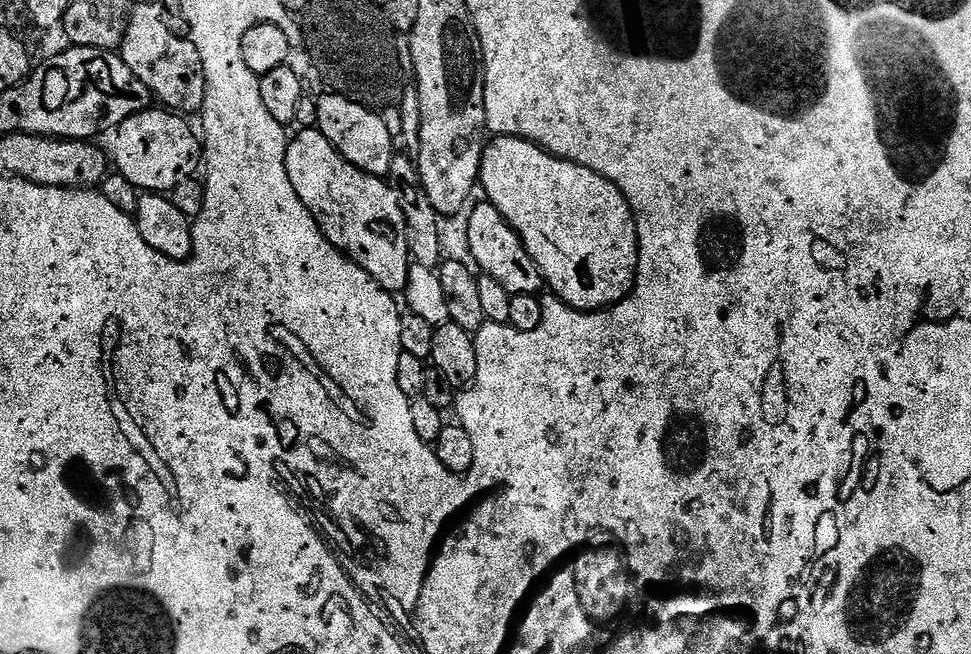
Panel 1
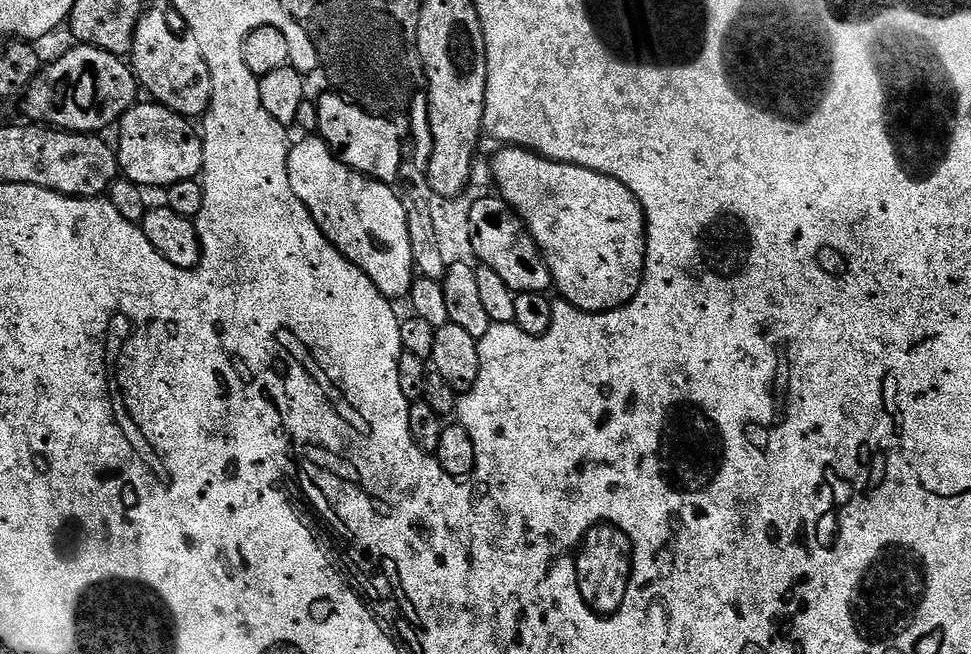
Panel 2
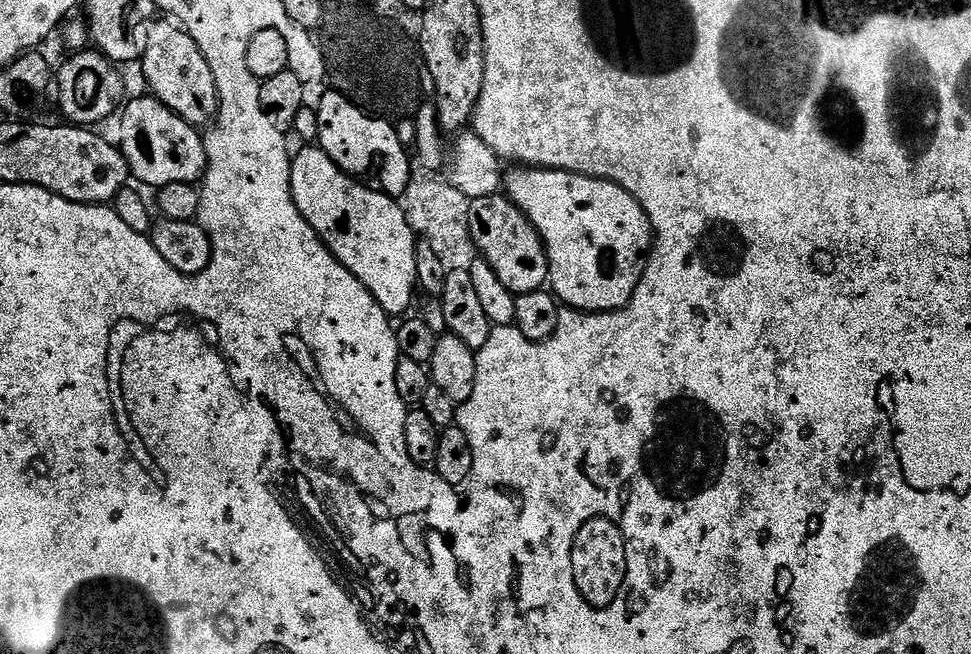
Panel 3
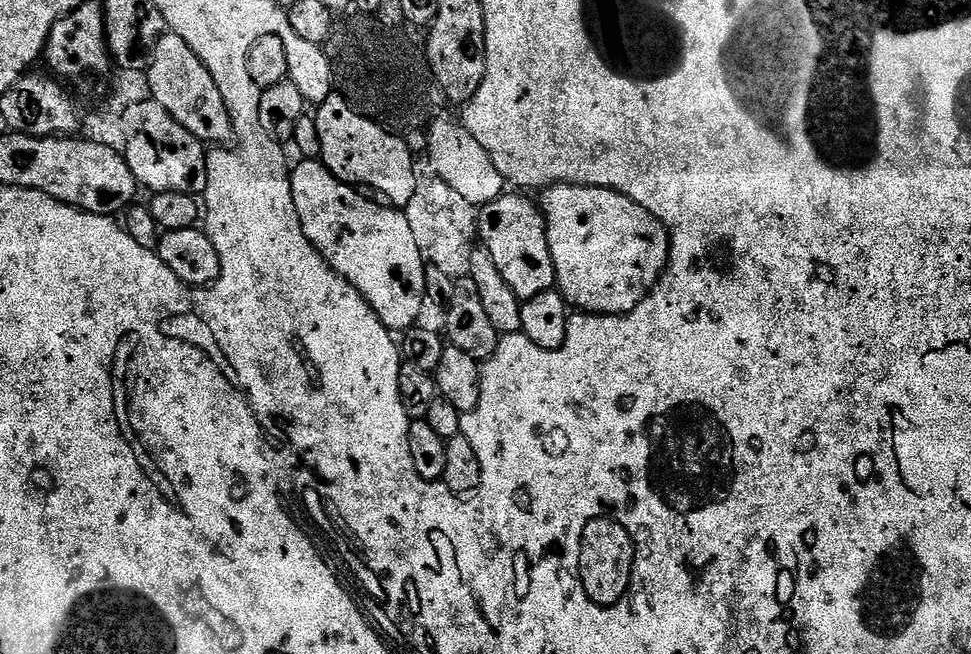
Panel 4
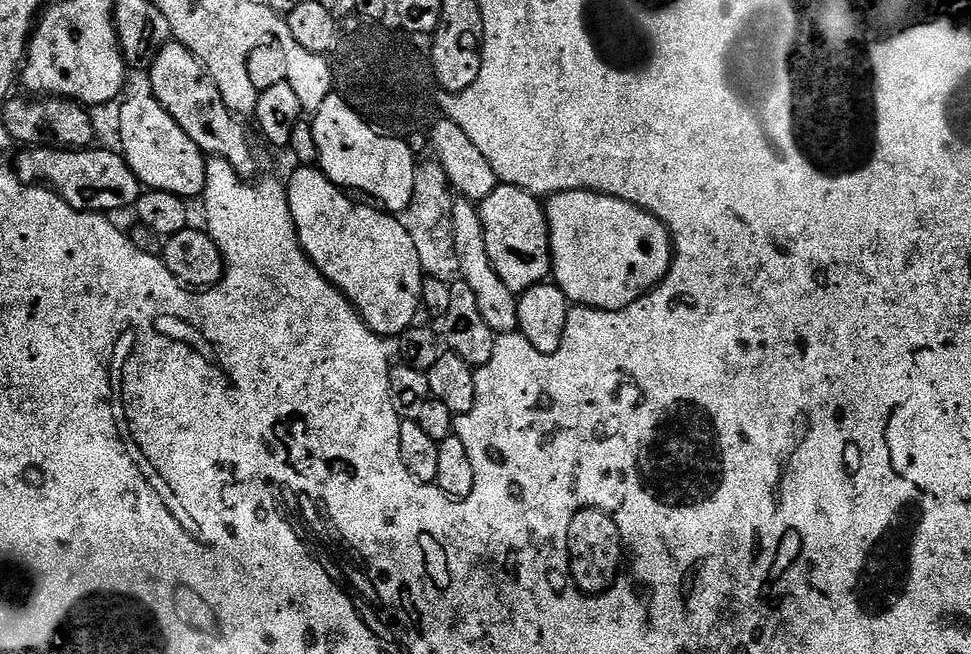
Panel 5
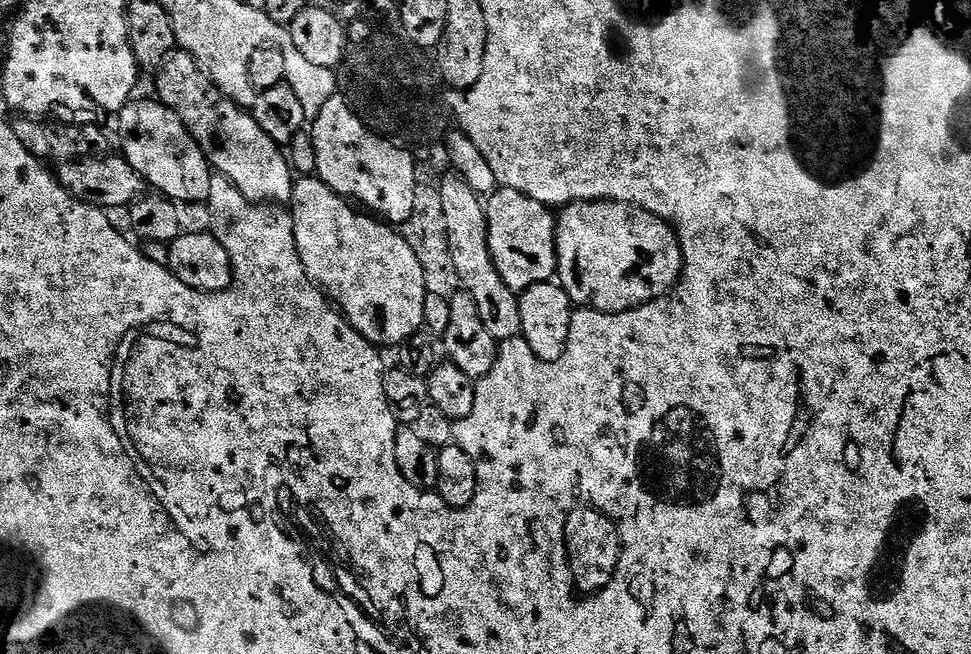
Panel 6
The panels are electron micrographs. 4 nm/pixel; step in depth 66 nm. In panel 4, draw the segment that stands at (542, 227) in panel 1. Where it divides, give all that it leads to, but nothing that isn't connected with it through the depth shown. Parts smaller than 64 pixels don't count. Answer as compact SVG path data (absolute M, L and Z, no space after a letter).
M554 184L543 189L542 211L556 271L555 287L573 309L602 316L623 316L648 294L668 260L668 230L642 206L612 188Z

